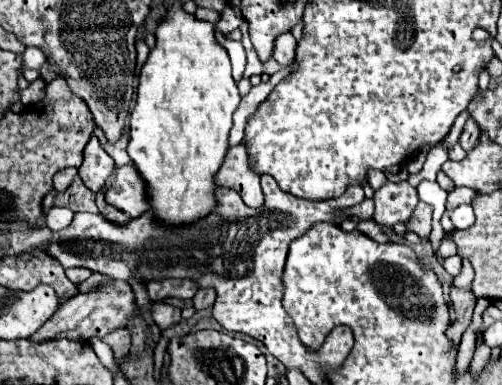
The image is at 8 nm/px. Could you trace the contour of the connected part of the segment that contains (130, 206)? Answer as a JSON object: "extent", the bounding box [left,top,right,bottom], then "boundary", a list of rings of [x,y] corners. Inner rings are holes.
{"extent":[105,164,149,218],"boundary":[[[131,164],[117,168],[111,186],[105,190],[105,202],[125,212],[129,218],[141,216],[149,210],[145,182]]]}

